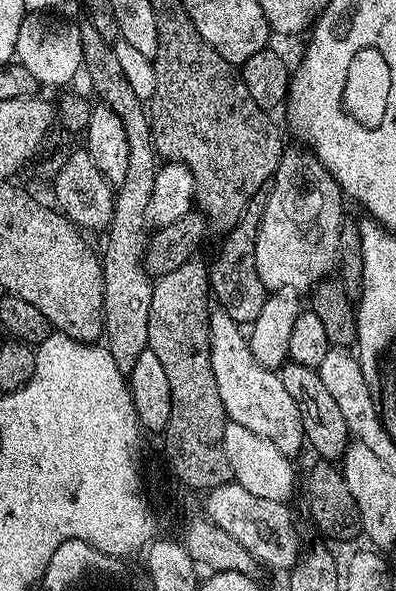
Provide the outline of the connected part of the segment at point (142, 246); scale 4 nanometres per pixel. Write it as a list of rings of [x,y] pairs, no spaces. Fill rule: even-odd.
[[[86,20],[81,23],[82,31],[80,40],[82,41],[82,64],[84,74],[90,77],[90,82],[94,85],[94,90],[98,93],[97,101],[101,105],[112,108],[116,116],[124,124],[124,133],[128,139],[128,165],[124,176],[124,184],[116,187],[114,196],[114,215],[111,218],[108,227],[110,239],[106,242],[106,251],[101,251],[102,259],[102,279],[104,280],[104,342],[112,352],[112,360],[124,372],[129,372],[132,364],[140,357],[140,352],[148,349],[148,308],[152,308],[152,292],[154,291],[154,282],[151,275],[147,273],[143,262],[146,256],[146,247],[148,243],[148,219],[150,216],[150,201],[152,200],[152,188],[154,181],[160,169],[160,155],[158,149],[154,146],[154,133],[150,127],[150,115],[143,99],[132,92],[132,84],[128,84],[128,79],[124,77],[124,72],[120,65],[120,59],[116,56],[111,39],[105,34],[101,34],[94,27],[93,21]]]

